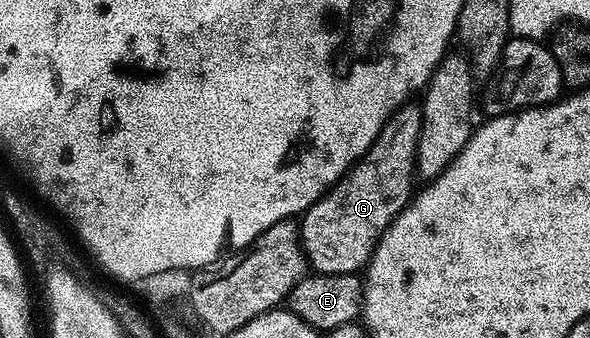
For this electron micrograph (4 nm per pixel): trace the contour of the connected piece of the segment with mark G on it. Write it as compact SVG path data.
M403 105L382 127L378 139L360 160L345 173L333 189L318 199L299 218L300 245L307 264L317 274L355 273L367 266L368 260L393 219L408 205L413 196L412 181L416 169L416 148L422 127L421 106Z

